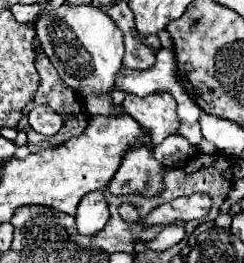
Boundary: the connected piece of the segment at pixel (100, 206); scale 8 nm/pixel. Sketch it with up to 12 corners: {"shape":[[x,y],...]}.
{"shape":[[101,192],[83,196],[75,214],[77,230],[93,236],[107,224]]}

